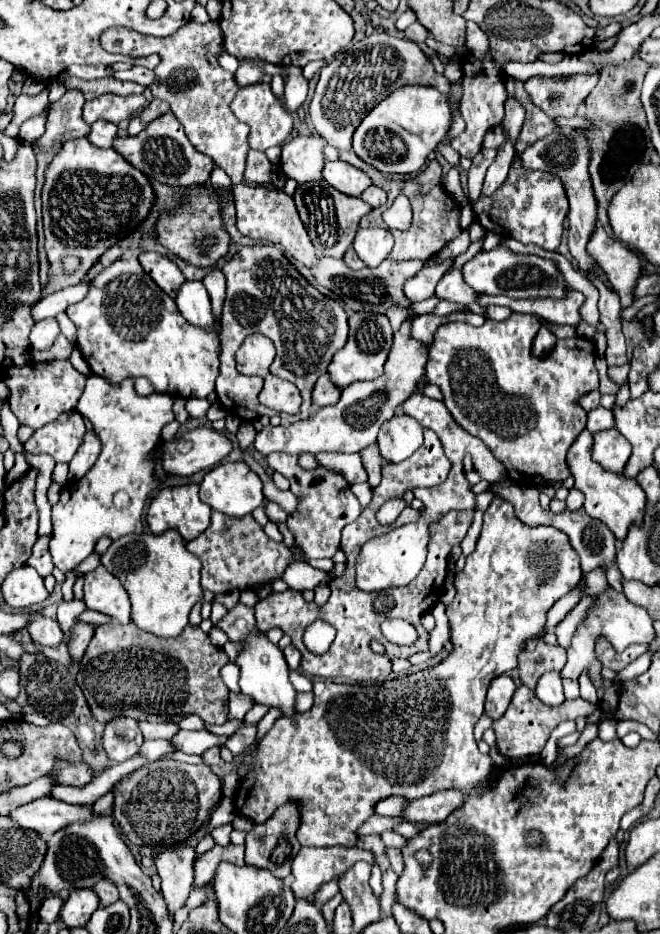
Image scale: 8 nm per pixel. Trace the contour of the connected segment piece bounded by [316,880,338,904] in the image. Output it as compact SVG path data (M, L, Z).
M330 880L330 882L320 890L320 896L316 898L316 904L324 904L324 902L330 900L336 892L338 892L338 880Z

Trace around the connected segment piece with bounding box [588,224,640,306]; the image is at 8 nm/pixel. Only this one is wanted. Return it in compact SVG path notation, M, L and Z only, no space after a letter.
M600 224L592 234L588 244L588 252L596 258L596 262L604 268L612 288L618 292L622 306L630 306L634 296L632 290L640 278L640 258L636 252L628 250L622 242L608 238Z

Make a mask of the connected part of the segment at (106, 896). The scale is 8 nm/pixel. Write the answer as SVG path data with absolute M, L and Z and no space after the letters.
M102 880L102 882L98 882L98 884L94 886L94 892L98 894L98 898L100 898L100 904L102 904L102 906L114 904L114 902L118 900L116 886L114 886L112 882L108 882L108 880Z

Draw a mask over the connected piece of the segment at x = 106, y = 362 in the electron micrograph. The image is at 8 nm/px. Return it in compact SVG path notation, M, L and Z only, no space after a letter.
M138 248L124 252L120 260L94 278L90 292L82 302L68 306L66 314L78 330L78 348L92 374L102 376L110 384L120 384L126 378L148 378L156 392L176 394L180 398L208 398L208 394L214 392L214 382L218 378L218 332L188 324L188 320L178 314L174 300L142 270L138 254Z

